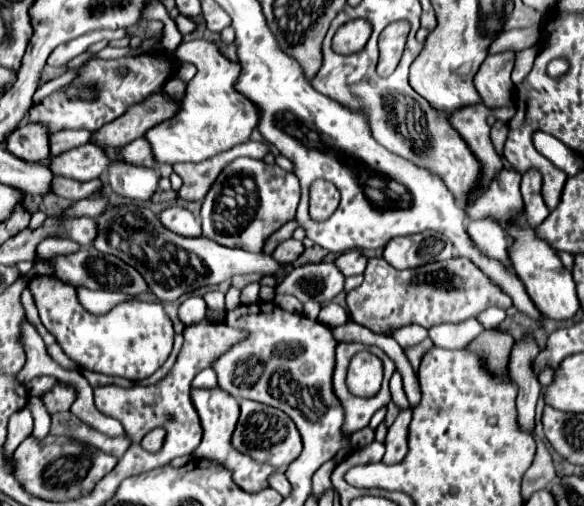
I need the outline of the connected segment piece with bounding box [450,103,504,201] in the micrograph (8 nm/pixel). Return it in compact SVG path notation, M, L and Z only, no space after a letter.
M478 103L474 107L464 107L452 115L450 125L460 133L460 137L468 143L470 151L484 163L484 175L480 177L480 183L476 183L474 191L470 193L470 201L480 197L484 193L484 187L492 181L494 173L504 167L502 159L494 151L494 145L490 141L490 127L486 123L486 117L490 115L490 109L484 103Z

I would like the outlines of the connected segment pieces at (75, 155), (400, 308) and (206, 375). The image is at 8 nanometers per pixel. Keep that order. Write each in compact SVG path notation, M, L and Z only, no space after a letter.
M86 143L58 157L52 157L50 171L54 175L66 175L68 179L90 181L102 177L104 171L108 169L108 163L110 159L100 147L96 147L94 143Z
M370 257L364 271L364 283L350 291L346 301L352 321L356 319L356 323L380 335L388 335L390 329L412 323L426 329L438 323L462 323L490 305L500 309L512 305L512 299L508 299L508 295L504 295L504 291L480 271L480 267L468 263L464 257L454 257L444 263L428 263L428 267L406 271L396 271L380 257Z
M211 368L202 370L192 382L193 388L214 388L218 387L218 380L215 371Z

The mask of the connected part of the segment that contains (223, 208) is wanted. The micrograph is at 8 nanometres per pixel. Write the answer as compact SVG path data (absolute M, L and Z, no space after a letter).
M238 157L220 171L216 183L202 201L202 233L226 247L240 247L258 253L262 251L266 237L294 219L298 201L300 183L294 173L280 169L276 163L268 165L262 159Z

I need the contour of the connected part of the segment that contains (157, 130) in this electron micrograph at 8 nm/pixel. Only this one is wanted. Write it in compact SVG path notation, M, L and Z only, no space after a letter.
M204 39L180 43L174 55L180 57L180 61L194 63L198 73L194 75L194 79L188 81L186 97L180 101L178 113L148 129L144 135L152 147L156 163L196 163L248 141L252 129L258 123L258 109L234 89L234 83L240 75L240 65L230 63L226 57L220 55L214 43L208 43Z

